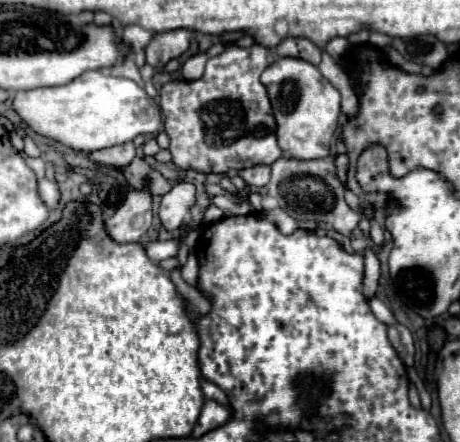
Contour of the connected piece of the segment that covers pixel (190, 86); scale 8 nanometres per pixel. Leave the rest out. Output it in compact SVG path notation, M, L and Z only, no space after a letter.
M252 45L248 49L226 47L220 55L208 59L206 71L198 81L170 81L160 89L160 109L166 119L164 129L170 135L170 153L172 161L180 169L224 173L232 167L242 169L256 163L272 165L282 157L282 149L276 143L276 121L272 107L266 95L266 87L260 83L262 71L274 61L274 51L260 45Z

